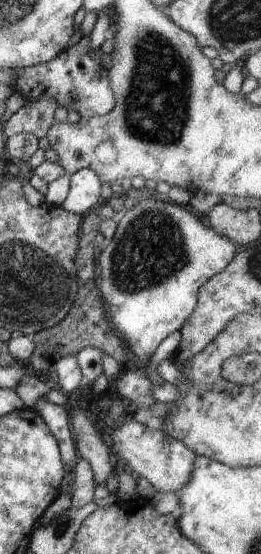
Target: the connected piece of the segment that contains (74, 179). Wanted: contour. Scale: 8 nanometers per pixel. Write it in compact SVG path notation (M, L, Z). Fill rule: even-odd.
M91 169L78 170L70 175L69 179L70 190L59 207L82 217L87 210L91 210L99 202L102 180Z

